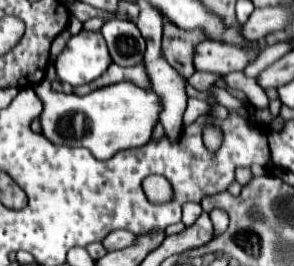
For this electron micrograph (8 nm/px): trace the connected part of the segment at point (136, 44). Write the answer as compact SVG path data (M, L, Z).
M110 19L104 23L100 33L108 43L110 57L114 63L118 63L122 67L130 67L144 59L146 43L144 43L144 37L140 35L138 27L132 21Z

